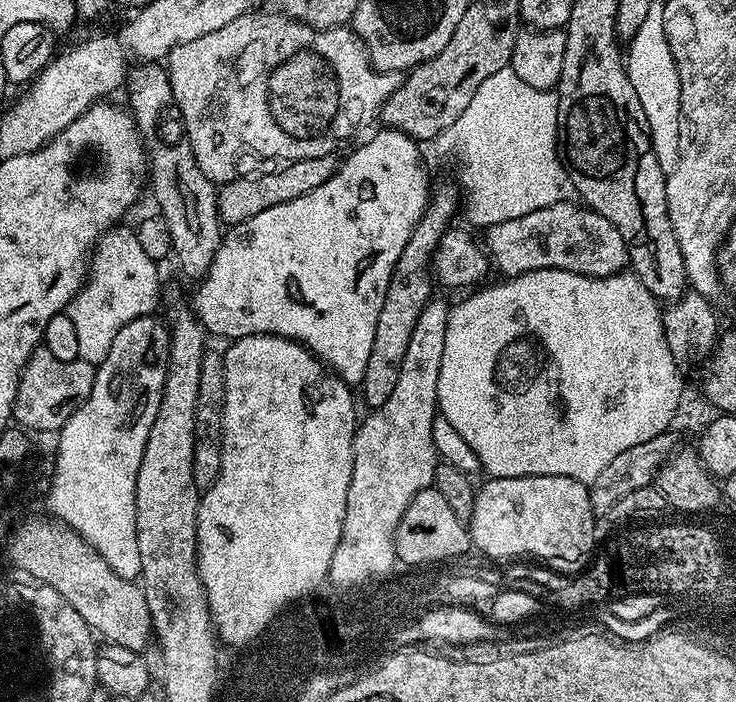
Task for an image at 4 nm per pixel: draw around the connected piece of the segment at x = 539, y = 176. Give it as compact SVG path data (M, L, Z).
M511 67L498 70L498 74L490 74L490 78L486 78L486 82L482 82L482 86L478 86L474 98L470 98L470 106L466 106L466 110L462 110L462 114L456 121L440 136L436 137L434 147L440 152L445 152L448 156L453 156L456 159L457 166L460 167L458 184L464 195L462 216L465 216L472 224L487 226L498 222L506 222L510 218L522 218L534 210L545 208L550 202L550 198L563 197L560 195L563 194L564 188L566 192L564 167L561 166L560 160L556 157L556 93L555 91L534 90L534 86L526 86L526 82L522 82L522 78L518 78L518 74L514 74Z

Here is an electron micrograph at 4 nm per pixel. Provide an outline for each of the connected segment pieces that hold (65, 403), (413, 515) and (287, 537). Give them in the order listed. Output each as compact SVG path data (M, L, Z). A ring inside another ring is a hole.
M42 346L37 348L36 353L32 355L31 362L24 368L23 384L17 390L12 403L12 420L20 423L21 425L17 425L29 433L59 433L64 423L83 406L86 398L90 398L96 369L97 365L82 359L74 362L58 362L58 358L50 354L50 350ZM35 380L44 380L40 388L36 388Z
M435 487L424 488L406 506L406 519L401 527L398 554L411 566L447 562L458 556L469 555L472 537L467 523L458 520L453 508L442 498Z
M244 336L241 340L231 341L227 345L229 348L224 352L224 436L219 437L220 453L222 454L222 470L214 482L214 486L203 489L200 498L200 509L198 510L198 522L196 523L196 569L198 574L206 582L206 590L210 590L213 596L212 608L214 609L214 622L220 623L220 629L231 636L243 636L246 632L252 631L270 610L282 599L289 599L296 596L296 592L304 592L307 588L312 588L320 576L324 576L324 568L328 568L328 556L332 556L332 544L336 544L336 535L340 532L340 512L344 512L344 492L350 490L350 478L352 477L352 467L354 466L354 438L356 437L356 426L358 416L356 417L356 404L352 401L353 389L345 384L335 372L329 370L321 361L317 360L311 352L302 344L296 343L295 340L287 340L285 336Z

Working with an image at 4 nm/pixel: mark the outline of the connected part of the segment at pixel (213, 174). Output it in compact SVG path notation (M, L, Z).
M258 10L246 13L245 16L234 18L222 30L214 30L210 34L202 34L202 38L194 38L194 42L180 44L166 57L168 81L172 87L172 93L176 99L176 105L184 122L184 130L190 142L190 146L196 155L198 166L207 180L213 182L227 182L233 179L232 163L243 152L253 152L256 156L265 156L268 160L280 160L276 162L291 162L302 158L318 158L319 156L333 155L355 132L360 132L373 119L377 119L378 113L383 110L386 101L394 95L400 87L402 80L394 72L378 72L368 61L368 52L360 43L359 38L351 27L325 28L317 30L308 24L301 24L296 20L289 20L283 14L271 14L262 16Z

